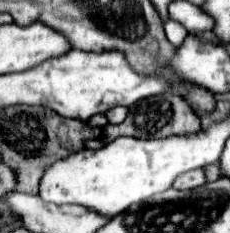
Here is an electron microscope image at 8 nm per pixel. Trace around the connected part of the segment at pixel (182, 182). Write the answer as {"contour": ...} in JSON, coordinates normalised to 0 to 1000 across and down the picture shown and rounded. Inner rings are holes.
{"contour":[[[839,725],[839,734],[796,742],[787,760],[770,760],[770,785],[752,785],[752,811],[848,811],[883,785],[891,785],[883,725]]]}

